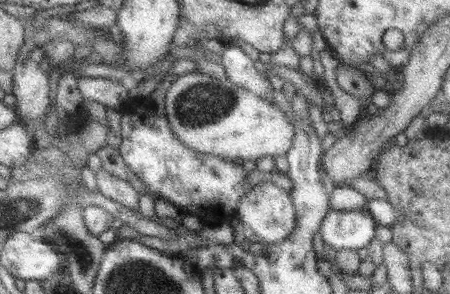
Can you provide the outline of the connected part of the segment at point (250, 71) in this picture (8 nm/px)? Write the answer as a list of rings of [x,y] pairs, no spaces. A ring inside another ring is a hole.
[[[236,45],[225,50],[223,65],[233,83],[276,102],[274,83],[270,81],[268,75],[264,76],[258,71],[256,60],[240,46]]]

